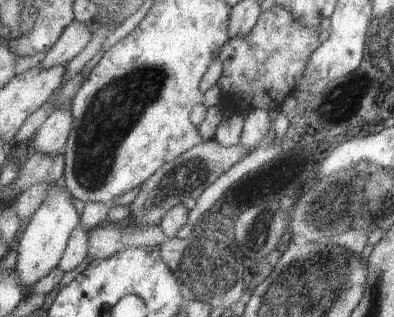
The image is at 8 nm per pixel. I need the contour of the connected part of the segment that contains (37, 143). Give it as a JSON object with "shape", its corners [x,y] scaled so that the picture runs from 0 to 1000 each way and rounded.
{"shape":[[[145,341],[74,445],[74,464],[79,476],[104,483],[109,492],[162,486],[180,407],[183,360],[175,347]]]}

